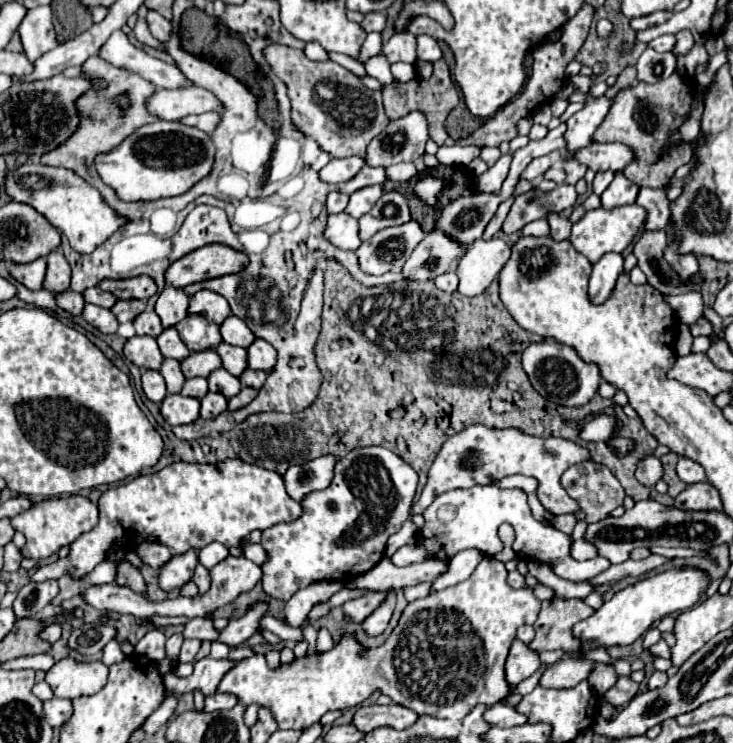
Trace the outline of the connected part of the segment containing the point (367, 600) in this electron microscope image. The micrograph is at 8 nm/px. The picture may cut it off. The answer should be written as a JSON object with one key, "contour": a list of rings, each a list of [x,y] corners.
{"contour":[[[366,593],[358,599],[352,599],[352,601],[346,601],[342,605],[344,609],[344,617],[352,623],[362,623],[378,605],[382,605],[386,593]]]}

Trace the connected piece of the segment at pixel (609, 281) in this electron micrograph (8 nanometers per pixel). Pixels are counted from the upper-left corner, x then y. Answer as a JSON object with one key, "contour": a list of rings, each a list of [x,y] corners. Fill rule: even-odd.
{"contour":[[[606,253],[594,267],[588,285],[588,299],[596,305],[604,303],[616,285],[618,275],[622,273],[622,255],[620,253]]]}

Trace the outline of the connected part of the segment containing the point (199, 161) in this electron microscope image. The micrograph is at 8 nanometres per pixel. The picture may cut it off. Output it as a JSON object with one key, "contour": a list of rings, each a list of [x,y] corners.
{"contour":[[[154,121],[154,123],[142,125],[140,129],[136,129],[110,153],[96,155],[94,165],[96,165],[102,181],[106,185],[110,185],[122,201],[154,201],[154,199],[162,199],[162,197],[182,195],[194,183],[198,183],[202,177],[206,177],[214,163],[214,151],[216,151],[216,147],[208,133],[204,133],[196,127],[184,127],[178,121]]]}

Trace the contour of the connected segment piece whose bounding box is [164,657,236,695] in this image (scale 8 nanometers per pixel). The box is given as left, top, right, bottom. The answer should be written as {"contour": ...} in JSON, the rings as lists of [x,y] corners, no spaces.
{"contour":[[[204,657],[194,665],[194,673],[186,679],[172,675],[172,671],[164,673],[164,683],[166,689],[182,695],[182,693],[194,693],[196,689],[202,691],[204,695],[212,695],[216,693],[218,683],[222,681],[224,673],[228,673],[236,663],[228,661],[228,659],[212,659],[212,657]]]}

